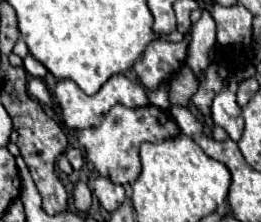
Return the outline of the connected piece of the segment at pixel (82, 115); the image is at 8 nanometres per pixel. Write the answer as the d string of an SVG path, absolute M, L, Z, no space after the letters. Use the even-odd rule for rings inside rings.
M113 75L95 95L85 95L79 87L77 87L77 83L75 81L71 81L71 79L61 79L59 83L57 83L57 87L55 87L55 101L61 105L61 109L63 109L63 121L65 121L65 125L69 127L69 129L77 129L77 131L83 131L83 129L91 129L91 127L99 127L101 123L103 123L103 119L105 119L105 115L107 115L107 111L113 107L113 105L117 105L117 103L121 103L121 105L125 105L125 107L131 107L131 109L135 109L135 107L145 107L147 105L147 93L145 93L145 89L139 85L139 83L133 83L131 79L127 79L125 75Z

